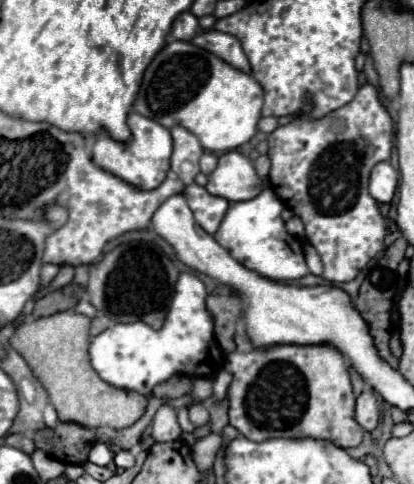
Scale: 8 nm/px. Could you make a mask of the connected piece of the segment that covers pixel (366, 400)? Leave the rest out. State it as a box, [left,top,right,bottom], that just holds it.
[355,392,379,432]

